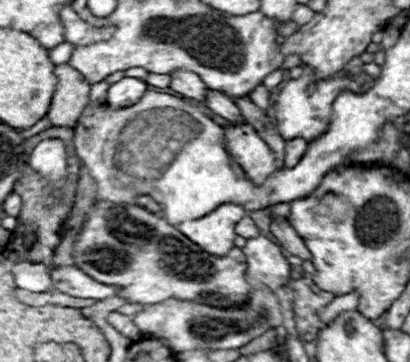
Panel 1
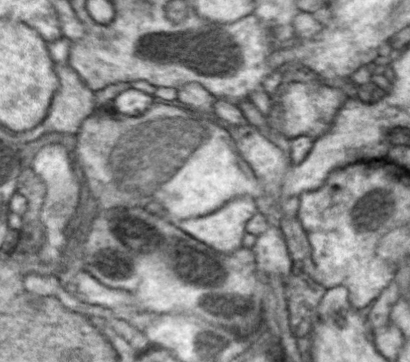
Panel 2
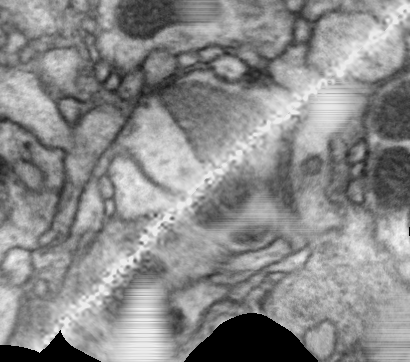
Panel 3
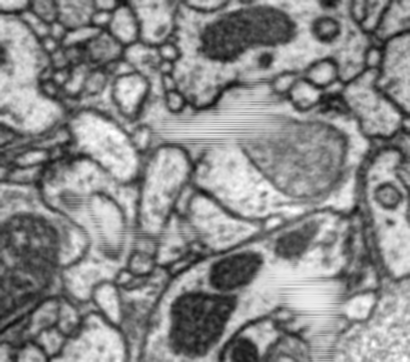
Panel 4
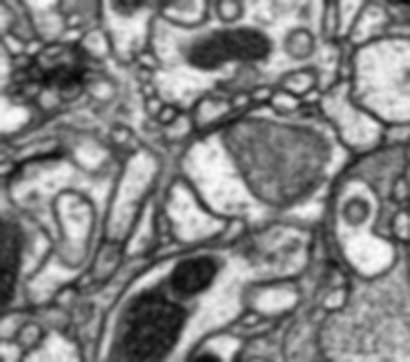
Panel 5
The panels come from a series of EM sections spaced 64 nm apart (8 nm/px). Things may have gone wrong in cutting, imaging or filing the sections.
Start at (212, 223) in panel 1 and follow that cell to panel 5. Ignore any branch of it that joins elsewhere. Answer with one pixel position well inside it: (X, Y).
(192, 223)

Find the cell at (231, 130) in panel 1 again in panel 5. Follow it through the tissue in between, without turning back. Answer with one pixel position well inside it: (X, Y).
(139, 176)

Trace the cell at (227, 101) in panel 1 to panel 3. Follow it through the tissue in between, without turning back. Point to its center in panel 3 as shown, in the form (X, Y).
(132, 84)

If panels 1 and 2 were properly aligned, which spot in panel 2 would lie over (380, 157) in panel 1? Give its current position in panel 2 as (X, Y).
(385, 156)

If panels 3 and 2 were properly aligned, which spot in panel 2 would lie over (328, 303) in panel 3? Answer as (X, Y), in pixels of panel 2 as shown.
(41, 351)

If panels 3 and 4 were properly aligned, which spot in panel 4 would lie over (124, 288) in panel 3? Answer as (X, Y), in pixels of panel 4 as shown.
(210, 320)

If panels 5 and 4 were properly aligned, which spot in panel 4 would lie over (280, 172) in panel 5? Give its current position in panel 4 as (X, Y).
(308, 169)

